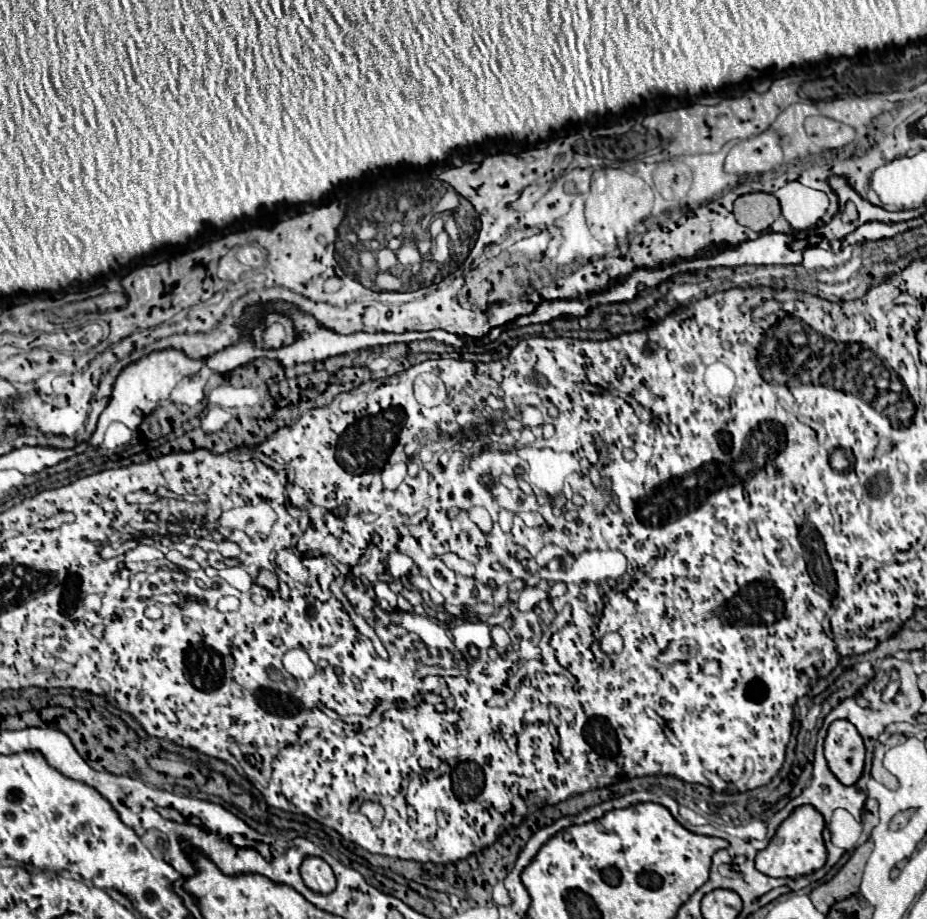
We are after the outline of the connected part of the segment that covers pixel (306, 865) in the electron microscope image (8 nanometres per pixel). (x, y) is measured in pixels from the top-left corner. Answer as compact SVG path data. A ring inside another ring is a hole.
M305 857L301 863L301 877L305 885L317 893L331 893L335 889L333 869L321 857Z

